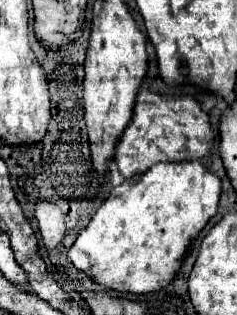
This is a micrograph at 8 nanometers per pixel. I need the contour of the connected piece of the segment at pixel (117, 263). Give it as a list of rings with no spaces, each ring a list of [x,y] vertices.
[[[201,161],[157,163],[145,173],[137,173],[135,177],[125,179],[109,193],[109,197],[103,201],[103,205],[91,217],[89,225],[79,233],[77,241],[69,249],[69,261],[107,289],[127,293],[151,293],[163,289],[181,267],[189,243],[217,213],[219,197],[221,179]]]

